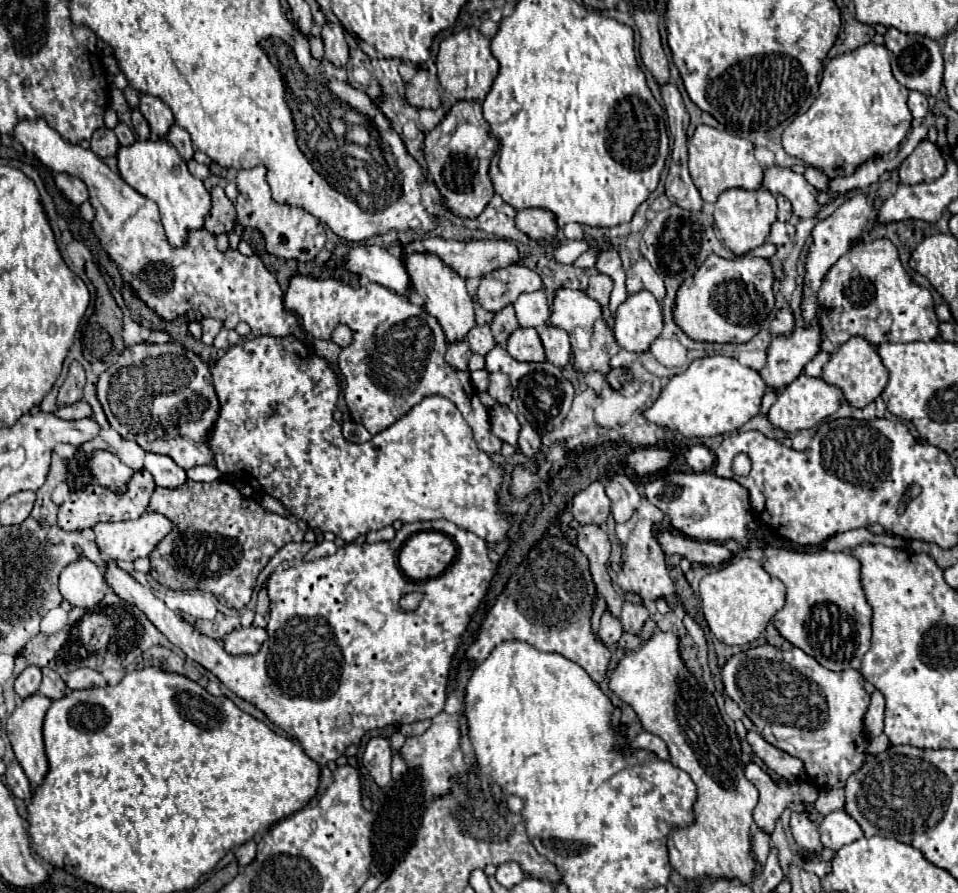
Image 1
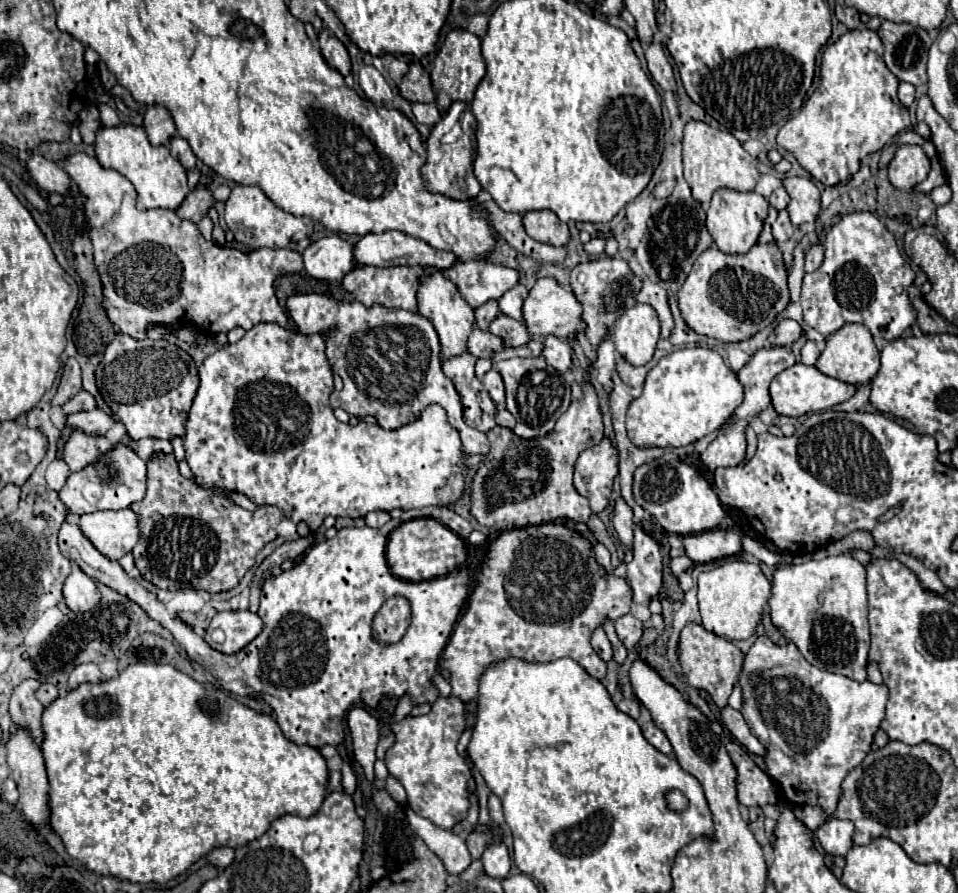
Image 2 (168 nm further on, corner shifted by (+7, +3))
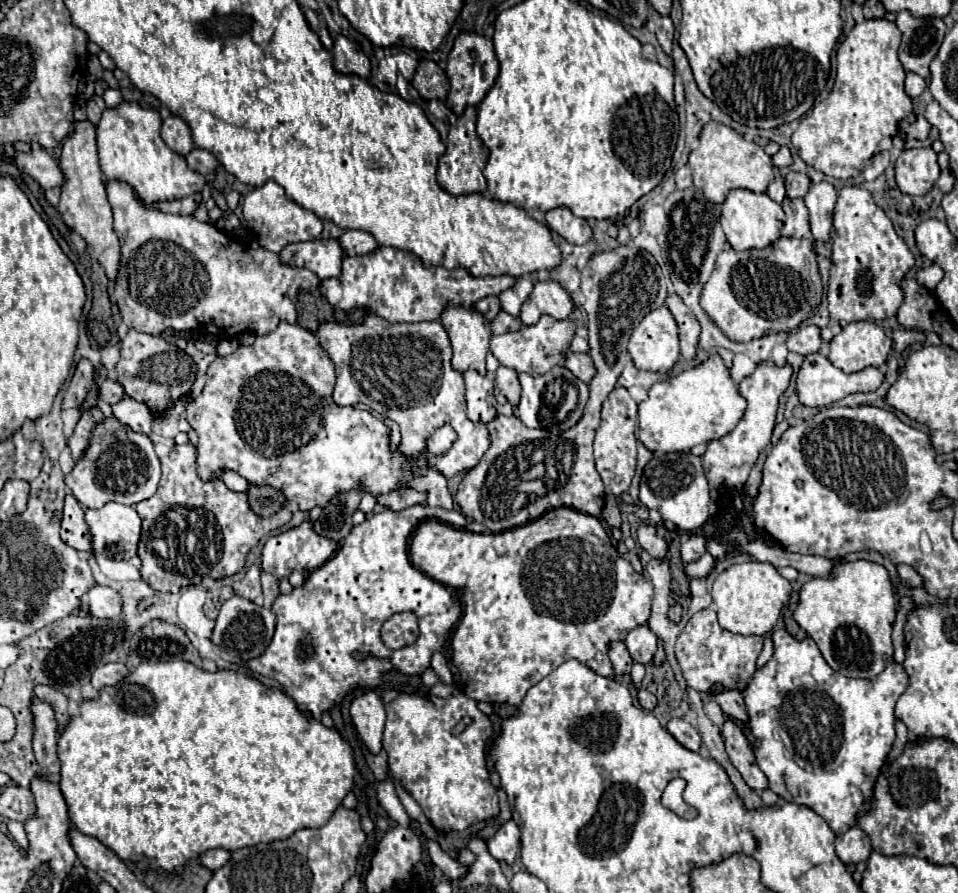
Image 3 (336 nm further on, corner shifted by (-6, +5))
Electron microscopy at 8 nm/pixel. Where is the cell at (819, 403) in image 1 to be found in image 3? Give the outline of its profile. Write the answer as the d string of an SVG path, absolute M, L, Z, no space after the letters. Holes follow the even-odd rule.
M807 354L805 362L799 370L797 376L797 394L801 404L805 406L831 406L833 402L845 398L847 394L855 394L855 392L873 392L881 386L881 382L885 380L885 374L879 368L863 368L859 372L853 374L845 374L843 370L835 368L823 354Z

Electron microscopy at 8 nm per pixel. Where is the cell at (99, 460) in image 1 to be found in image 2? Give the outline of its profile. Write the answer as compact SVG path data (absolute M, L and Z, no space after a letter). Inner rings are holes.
M76 430L64 446L64 462L68 464L70 472L80 472L82 468L98 462L98 458L108 454L112 448L114 444L104 436L88 436Z

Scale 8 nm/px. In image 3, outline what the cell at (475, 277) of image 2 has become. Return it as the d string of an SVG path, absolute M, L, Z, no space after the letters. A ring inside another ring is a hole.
M379 246L377 250L363 254L363 256L353 256L353 258L343 258L343 272L337 278L327 278L319 284L319 294L327 298L327 302L343 312L349 312L353 308L363 308L365 312L373 314L373 316L381 316L387 322L395 324L395 322L421 322L421 320L439 320L441 312L447 308L447 302L453 306L465 306L471 308L477 300L491 296L491 294L499 294L507 288L511 288L511 284L515 284L515 278L511 276L481 276L475 278L471 276L467 270L457 268L457 270L447 270L443 266L431 266L425 268L423 262L411 254L411 252L403 252L397 248L383 248Z

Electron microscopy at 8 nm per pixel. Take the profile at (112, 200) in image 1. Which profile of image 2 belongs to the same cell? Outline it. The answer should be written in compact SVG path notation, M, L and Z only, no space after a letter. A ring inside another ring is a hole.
M74 152L60 160L68 176L78 184L84 200L84 214L88 222L88 236L94 244L94 264L102 278L104 302L108 318L120 328L120 332L132 338L144 338L150 324L168 326L178 318L196 324L202 332L218 334L230 332L234 328L250 330L260 322L274 322L286 328L286 314L280 308L274 294L274 280L286 272L300 272L304 268L302 256L294 250L270 250L260 248L256 252L240 252L238 248L218 246L204 240L198 226L190 220L182 220L174 210L150 210L150 214L136 208L136 190L122 174L116 170L106 170L96 158Z

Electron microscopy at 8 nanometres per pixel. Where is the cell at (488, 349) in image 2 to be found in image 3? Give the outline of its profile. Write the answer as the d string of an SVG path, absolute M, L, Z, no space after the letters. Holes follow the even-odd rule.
M541 316L537 324L523 326L519 332L507 332L491 338L491 352L501 366L513 368L515 372L527 372L531 376L541 376L553 366L561 364L569 352L569 344L577 332L577 322L573 318L555 320L553 316Z

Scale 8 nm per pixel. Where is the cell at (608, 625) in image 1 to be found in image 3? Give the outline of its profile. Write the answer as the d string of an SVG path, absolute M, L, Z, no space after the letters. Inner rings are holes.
M623 642L609 644L609 658L611 658L615 674L629 674L631 672L633 660L631 660L631 654L627 652L627 646Z

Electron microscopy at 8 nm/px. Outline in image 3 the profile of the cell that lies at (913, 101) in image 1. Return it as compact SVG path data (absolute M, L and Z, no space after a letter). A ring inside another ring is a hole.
M907 72L905 76L905 92L911 96L911 98L917 98L923 90L925 90L925 80L919 76L919 74L913 74L913 72Z

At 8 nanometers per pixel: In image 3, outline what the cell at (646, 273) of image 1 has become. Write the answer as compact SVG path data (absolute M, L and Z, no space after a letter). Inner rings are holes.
M667 296L667 306L671 314L675 316L679 324L679 340L681 340L681 354L685 360L693 360L697 346L699 346L699 334L701 326L695 320L693 312L679 300L679 296Z

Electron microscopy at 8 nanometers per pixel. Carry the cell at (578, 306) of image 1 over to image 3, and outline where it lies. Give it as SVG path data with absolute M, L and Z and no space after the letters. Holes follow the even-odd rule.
M537 280L529 298L523 302L519 320L523 326L535 324L543 314L551 314L553 318L563 320L571 314L571 310L573 310L573 300L559 282Z

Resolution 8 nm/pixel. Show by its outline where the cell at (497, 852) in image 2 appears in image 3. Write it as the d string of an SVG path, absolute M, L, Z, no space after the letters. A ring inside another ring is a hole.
M513 820L505 822L495 832L495 836L487 842L491 856L497 858L497 860L503 860L507 864L513 864L515 856L519 854L519 846L521 846L519 844L519 826Z

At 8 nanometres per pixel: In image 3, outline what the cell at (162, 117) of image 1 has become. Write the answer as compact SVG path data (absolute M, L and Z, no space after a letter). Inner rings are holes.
M169 116L163 120L161 138L173 152L179 152L181 156L187 156L187 152L191 152L191 148L195 148L191 130L179 116Z

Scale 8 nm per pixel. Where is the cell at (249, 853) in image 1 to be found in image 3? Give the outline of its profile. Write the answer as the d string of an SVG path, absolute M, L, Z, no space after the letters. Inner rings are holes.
M217 848L217 850L207 850L203 856L199 856L199 862L205 866L205 868L209 868L209 870L217 870L217 868L221 868L227 860L229 860L229 852L227 850L221 850L221 848Z

